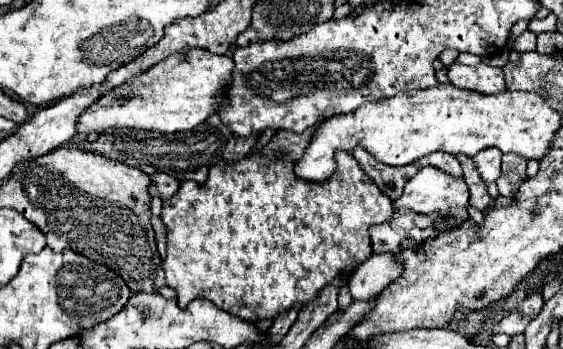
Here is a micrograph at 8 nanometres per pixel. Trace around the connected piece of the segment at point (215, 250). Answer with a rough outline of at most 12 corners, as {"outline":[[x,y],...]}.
{"outline":[[257,148],[163,200],[181,306],[311,302],[393,204]]}

